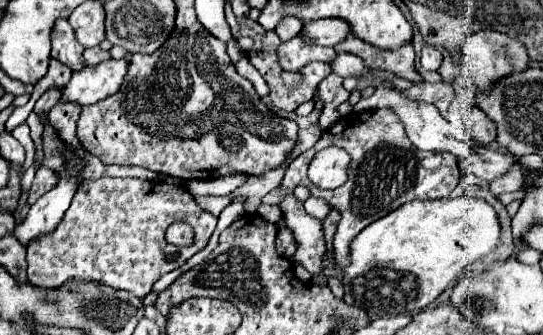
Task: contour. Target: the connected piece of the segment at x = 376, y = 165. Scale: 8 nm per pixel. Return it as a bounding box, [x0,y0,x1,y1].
[280,108,458,268]

